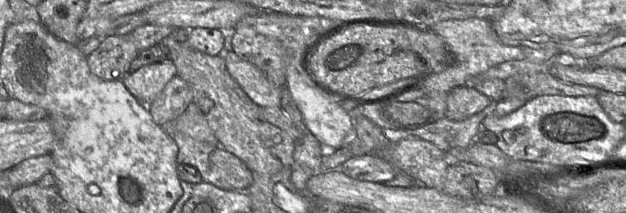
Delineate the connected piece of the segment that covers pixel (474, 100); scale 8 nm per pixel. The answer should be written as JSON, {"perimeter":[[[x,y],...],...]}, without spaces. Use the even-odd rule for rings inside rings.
{"perimeter":[[[462,85],[448,94],[445,117],[453,121],[463,121],[482,112],[490,104],[491,100],[471,85]]]}

